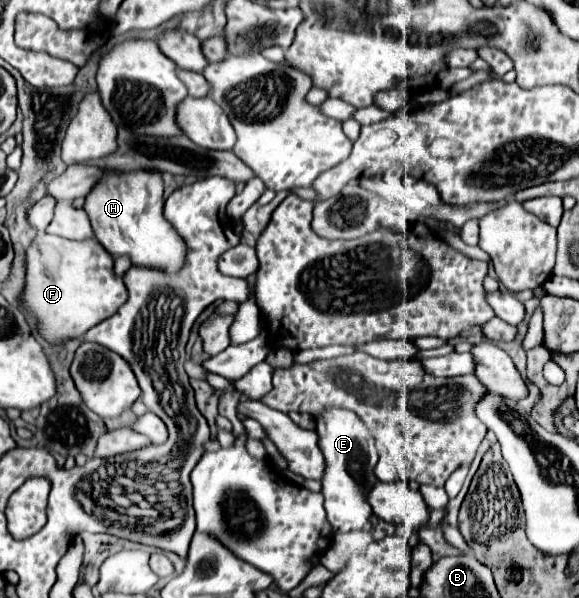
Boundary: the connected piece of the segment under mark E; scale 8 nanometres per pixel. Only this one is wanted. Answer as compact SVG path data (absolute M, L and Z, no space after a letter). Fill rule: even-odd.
M335 408L335 412L327 412L327 416L319 416L317 432L319 432L319 446L327 462L321 480L327 520L331 528L337 532L363 530L363 526L373 516L371 506L367 502L367 492L379 482L375 476L375 466L377 466L375 442L369 436L365 424L361 424L361 420L353 412L341 408Z

